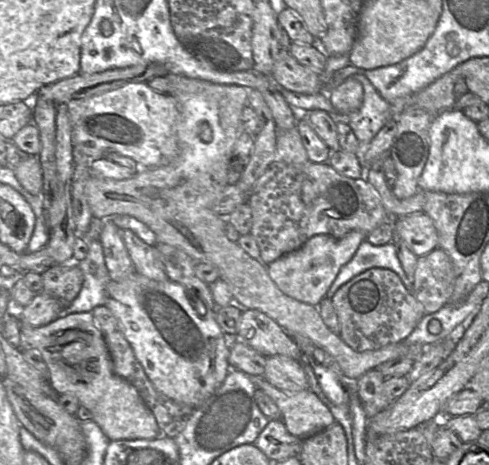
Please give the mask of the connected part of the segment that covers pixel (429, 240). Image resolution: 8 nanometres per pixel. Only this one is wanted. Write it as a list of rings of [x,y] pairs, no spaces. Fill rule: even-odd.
[[[424,212],[412,213],[393,223],[396,240],[401,240],[418,258],[439,247],[433,220]]]

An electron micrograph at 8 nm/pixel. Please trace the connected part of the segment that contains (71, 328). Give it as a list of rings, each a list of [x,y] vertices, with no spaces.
[[[91,312],[68,314],[40,327],[20,321],[19,324],[22,346],[24,344],[40,352],[55,395],[74,395],[80,406],[91,412],[92,420],[110,441],[155,439],[160,436],[156,418],[137,389],[116,373],[103,335]]]

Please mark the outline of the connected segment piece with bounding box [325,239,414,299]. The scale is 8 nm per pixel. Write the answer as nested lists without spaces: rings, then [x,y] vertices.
[[[366,239],[360,244],[353,258],[342,267],[325,298],[332,299],[341,286],[372,268],[384,268],[393,271],[400,278],[405,288],[413,293],[413,281],[407,277],[401,266],[395,243],[374,246]]]

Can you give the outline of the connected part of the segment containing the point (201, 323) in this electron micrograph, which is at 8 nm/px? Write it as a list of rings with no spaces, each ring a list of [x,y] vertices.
[[[135,272],[133,275],[122,281],[109,281],[107,285],[107,299],[104,305],[109,308],[112,314],[116,317],[124,337],[131,345],[135,357],[142,365],[153,386],[158,392],[176,403],[183,404],[194,409],[200,407],[221,386],[227,374],[231,370],[231,366],[228,361],[231,340],[221,330],[216,321],[214,312],[207,312],[205,316],[201,316],[197,312],[194,306],[194,301],[190,298],[183,285],[170,279],[166,281],[155,281]]]

